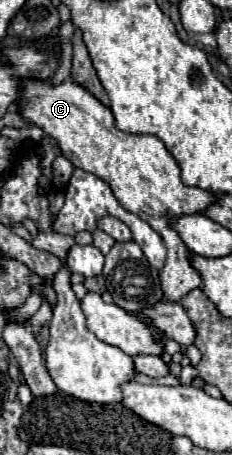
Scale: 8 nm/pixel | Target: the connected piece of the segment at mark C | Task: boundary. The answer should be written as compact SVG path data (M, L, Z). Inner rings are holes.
M27 80L23 82L23 100L19 104L23 118L55 138L61 154L75 168L83 168L105 180L125 210L137 214L161 234L167 246L167 262L159 274L163 298L169 302L181 302L191 290L201 288L203 282L189 262L189 250L177 232L169 228L169 220L183 214L203 212L215 198L211 192L181 182L179 166L165 144L157 136L129 134L115 128L111 110L75 82L51 86L49 82Z

